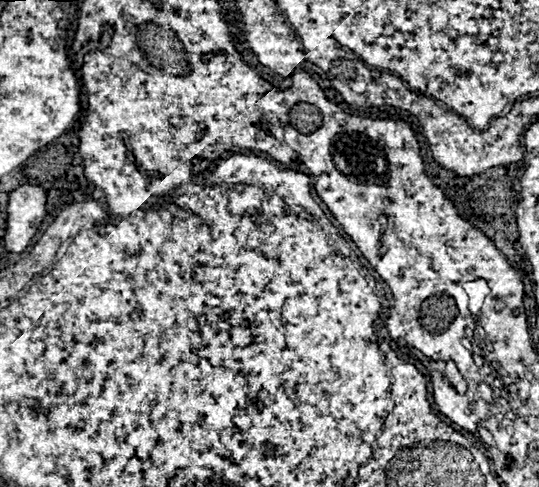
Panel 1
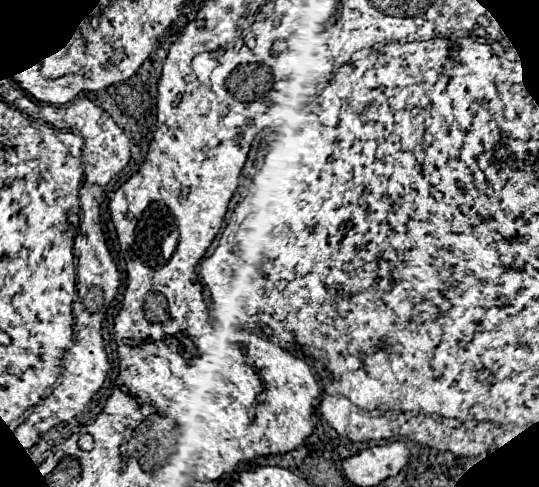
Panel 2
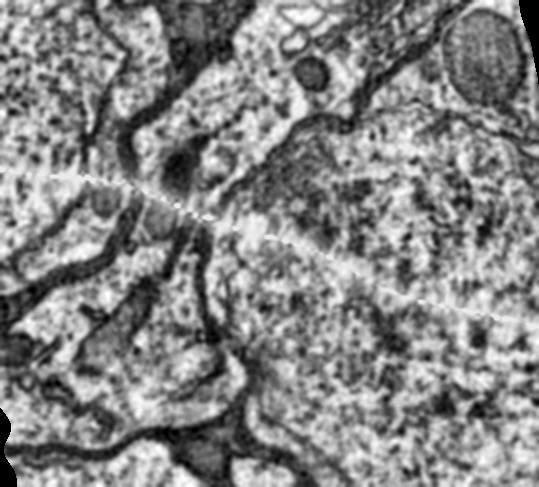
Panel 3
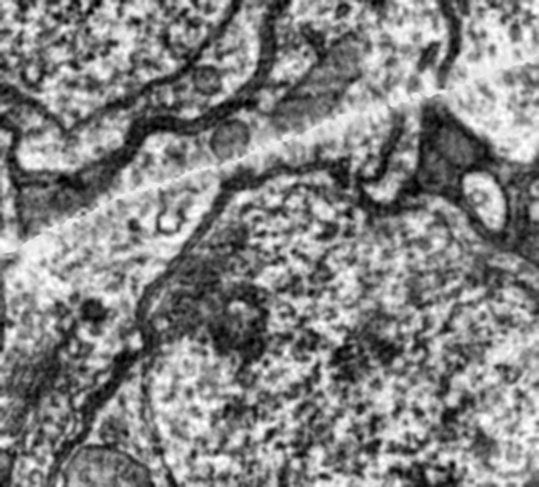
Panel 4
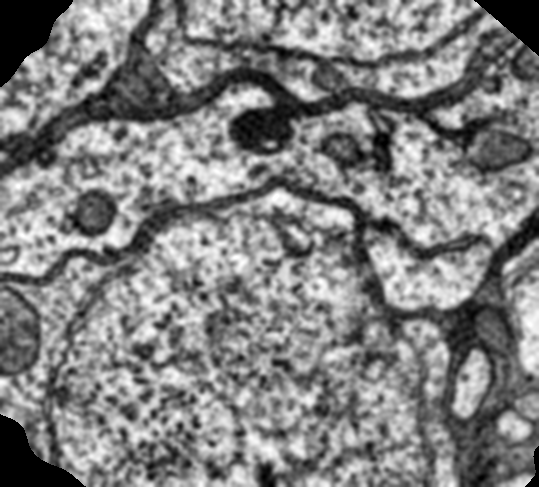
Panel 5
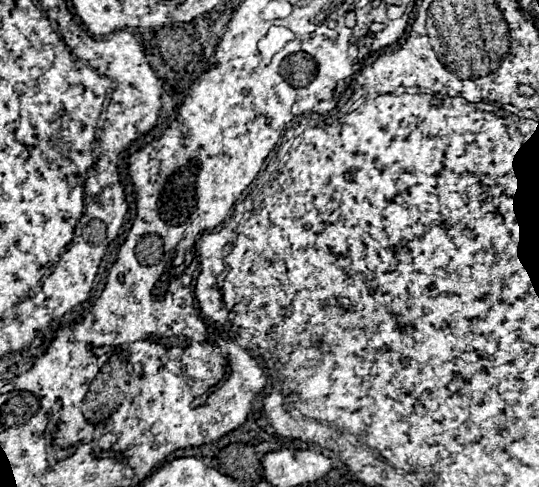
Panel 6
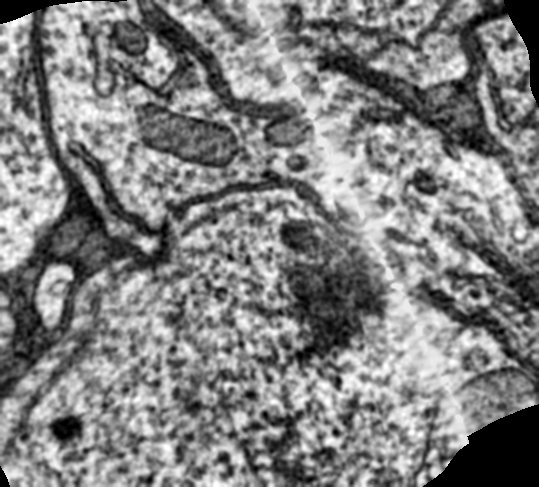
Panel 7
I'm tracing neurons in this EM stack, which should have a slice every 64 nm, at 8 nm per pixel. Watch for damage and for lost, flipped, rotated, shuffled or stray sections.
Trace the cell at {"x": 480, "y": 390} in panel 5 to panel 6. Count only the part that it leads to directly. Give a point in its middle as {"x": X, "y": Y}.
{"x": 290, "y": 467}

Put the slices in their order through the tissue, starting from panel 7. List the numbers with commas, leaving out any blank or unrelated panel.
7, 4, 3, 6, 1, 2, 5

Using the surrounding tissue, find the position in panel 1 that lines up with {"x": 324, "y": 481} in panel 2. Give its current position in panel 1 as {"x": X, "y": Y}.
{"x": 35, "y": 164}

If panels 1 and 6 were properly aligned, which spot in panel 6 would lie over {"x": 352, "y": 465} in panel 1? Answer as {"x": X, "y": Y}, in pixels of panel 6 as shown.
{"x": 477, "y": 114}

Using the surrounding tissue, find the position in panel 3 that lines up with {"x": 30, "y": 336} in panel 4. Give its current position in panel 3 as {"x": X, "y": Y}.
{"x": 324, "y": 7}

